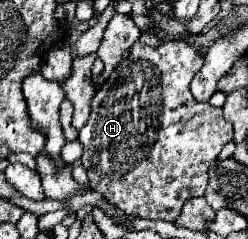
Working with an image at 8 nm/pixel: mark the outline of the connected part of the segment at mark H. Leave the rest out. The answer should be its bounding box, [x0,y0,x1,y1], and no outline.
[78,33,232,221]

